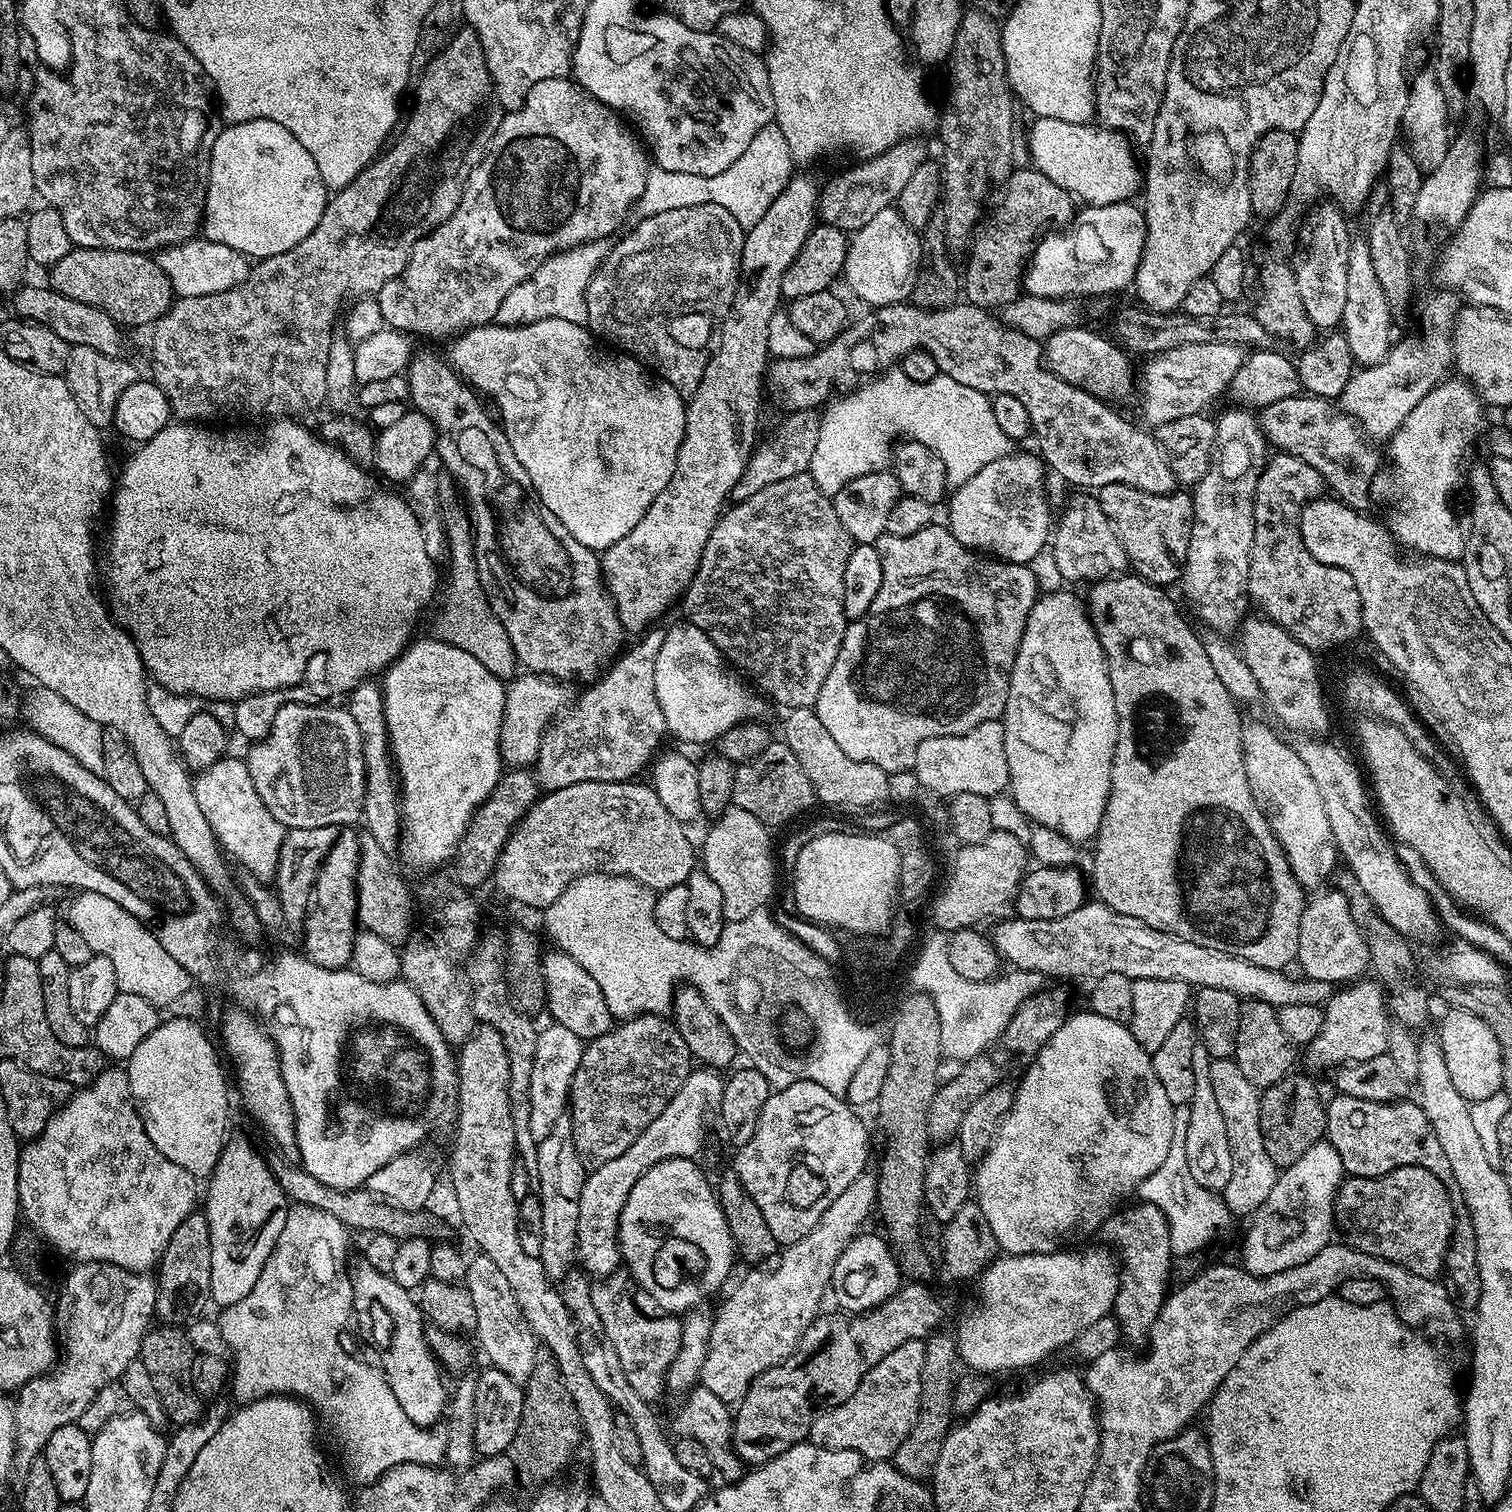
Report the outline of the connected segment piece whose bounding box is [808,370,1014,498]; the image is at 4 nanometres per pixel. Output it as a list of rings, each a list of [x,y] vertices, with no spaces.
[[[889,370],[861,383],[851,392],[837,395],[823,409],[818,430],[818,446],[814,446],[814,458],[808,471],[812,473],[818,490],[834,498],[838,490],[846,486],[846,482],[862,478],[862,474],[885,471],[893,463],[894,441],[897,438],[917,440],[934,450],[945,462],[946,474],[957,485],[974,478],[974,474],[978,474],[982,466],[998,462],[998,458],[1009,455],[1014,448],[1013,441],[1008,440],[1002,430],[998,430],[989,393],[962,386],[962,382],[954,382],[954,378],[949,376],[935,376],[930,382],[910,382],[906,374]]]

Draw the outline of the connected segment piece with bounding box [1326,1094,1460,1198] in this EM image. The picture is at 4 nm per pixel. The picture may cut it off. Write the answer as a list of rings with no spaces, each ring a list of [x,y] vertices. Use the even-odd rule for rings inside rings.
[[[1339,1094],[1333,1097],[1333,1100],[1329,1099],[1326,1104],[1326,1139],[1334,1146],[1334,1150],[1338,1150],[1338,1158],[1342,1158],[1342,1166],[1348,1176],[1385,1176],[1395,1168],[1413,1164],[1430,1170],[1430,1174],[1434,1174],[1434,1178],[1438,1178],[1438,1182],[1446,1186],[1451,1196],[1459,1197],[1460,1191],[1454,1182],[1454,1170],[1450,1170],[1450,1161],[1446,1159],[1446,1153],[1442,1150],[1438,1137],[1434,1134],[1426,1114],[1420,1109],[1419,1103],[1408,1104],[1407,1099],[1397,1100],[1394,1104],[1366,1102],[1362,1098],[1350,1098]]]

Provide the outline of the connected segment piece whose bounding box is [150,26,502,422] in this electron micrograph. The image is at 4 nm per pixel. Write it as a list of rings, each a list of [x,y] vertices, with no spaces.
[[[461,27],[436,55],[423,65],[422,71],[424,73],[421,74],[420,81],[416,84],[416,105],[413,106],[412,112],[407,113],[406,130],[395,137],[394,141],[396,142],[392,148],[391,146],[385,147],[368,167],[363,168],[352,181],[344,188],[339,189],[329,199],[318,226],[314,226],[314,230],[310,230],[310,234],[306,234],[306,238],[302,238],[302,242],[298,242],[298,246],[294,246],[290,250],[282,250],[282,254],[257,259],[251,265],[248,277],[238,286],[224,290],[222,294],[179,297],[173,303],[172,309],[162,319],[156,321],[151,329],[153,332],[152,372],[150,372],[150,376],[162,390],[162,394],[166,394],[172,407],[172,415],[177,421],[216,422],[212,420],[232,420],[235,416],[304,418],[307,412],[312,412],[319,404],[321,406],[325,403],[327,398],[326,370],[330,358],[330,342],[338,324],[338,317],[345,305],[349,303],[348,296],[363,298],[379,293],[380,288],[386,286],[386,282],[398,278],[398,274],[402,274],[402,270],[406,270],[408,259],[417,242],[429,232],[434,231],[442,222],[446,222],[446,218],[450,218],[450,214],[454,214],[470,174],[476,169],[482,157],[488,153],[488,148],[492,145],[492,139],[502,119],[502,109],[496,100],[496,92],[492,89],[492,79],[486,66],[486,54],[482,50],[480,40],[471,28]]]

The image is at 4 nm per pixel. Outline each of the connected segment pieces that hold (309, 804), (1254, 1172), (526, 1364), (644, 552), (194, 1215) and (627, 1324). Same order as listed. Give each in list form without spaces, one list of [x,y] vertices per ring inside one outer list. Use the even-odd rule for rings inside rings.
[[[319,702],[282,706],[282,710],[274,714],[274,722],[267,734],[249,748],[252,749],[246,755],[246,763],[250,778],[254,778],[254,790],[258,790],[270,814],[282,822],[285,830],[335,824],[352,826],[361,819],[366,790],[363,738],[347,707],[327,708]]]
[[[1235,1059],[1213,1060],[1210,1066],[1210,1082],[1214,1086],[1214,1099],[1222,1113],[1222,1119],[1226,1121],[1226,1134],[1230,1138],[1230,1154],[1234,1158],[1234,1170],[1230,1170],[1230,1182],[1226,1182],[1222,1193],[1224,1205],[1228,1207],[1233,1217],[1251,1217],[1270,1198],[1270,1190],[1274,1190],[1274,1182],[1278,1175],[1276,1164],[1266,1154],[1266,1142],[1262,1142],[1262,1130],[1260,1129],[1260,1093],[1261,1089],[1254,1087],[1242,1070],[1238,1070]]]
[[[476,1254],[476,1257],[473,1255],[469,1259],[466,1278],[462,1283],[472,1293],[476,1315],[474,1336],[480,1339],[480,1348],[488,1359],[487,1363],[502,1370],[502,1374],[510,1374],[516,1384],[527,1384],[538,1359],[538,1341],[526,1318],[522,1318],[522,1310],[518,1310],[518,1302],[514,1299],[514,1290],[510,1290],[498,1265],[483,1254]]]
[[[793,175],[788,185],[781,190],[781,193],[770,203],[770,208],[766,210],[762,218],[754,223],[752,228],[747,229],[744,234],[744,245],[742,246],[742,258],[740,259],[740,281],[736,287],[736,293],[732,299],[732,305],[728,307],[728,313],[724,319],[719,321],[718,335],[714,340],[714,347],[711,349],[708,357],[708,365],[700,379],[700,385],[696,391],[691,393],[690,399],[687,401],[685,410],[685,436],[682,438],[681,448],[677,454],[677,464],[674,466],[673,476],[670,478],[665,488],[653,502],[649,509],[646,510],[638,524],[624,538],[619,538],[618,542],[614,542],[612,546],[605,549],[600,556],[600,575],[604,578],[604,586],[612,596],[613,602],[616,604],[616,613],[620,619],[620,623],[624,626],[625,633],[635,634],[643,633],[649,629],[656,619],[671,606],[672,603],[681,599],[682,593],[688,587],[688,583],[694,578],[694,574],[700,565],[702,558],[702,550],[706,546],[706,538],[710,538],[710,534],[714,530],[714,526],[720,521],[722,513],[725,511],[726,503],[732,494],[732,487],[738,482],[738,478],[742,478],[744,468],[748,464],[748,459],[752,457],[754,449],[757,447],[758,439],[756,440],[756,427],[760,424],[760,392],[766,388],[766,373],[770,367],[770,357],[768,354],[768,338],[770,335],[770,318],[774,318],[774,314],[778,311],[781,305],[782,297],[780,295],[782,274],[786,274],[786,270],[790,266],[790,262],[794,262],[794,258],[798,254],[798,250],[802,250],[802,246],[806,242],[806,238],[812,233],[814,225],[818,220],[818,205],[820,202],[821,185],[815,184],[808,176]]]
[[[194,1210],[182,1218],[182,1226],[174,1230],[166,1250],[160,1255],[156,1280],[156,1310],[165,1325],[184,1326],[190,1318],[205,1315],[204,1307],[209,1307],[212,1291],[210,1290],[210,1226],[203,1211]]]
[[[620,1275],[605,1276],[592,1284],[594,1308],[601,1319],[606,1338],[622,1362],[623,1373],[631,1388],[640,1398],[656,1402],[666,1392],[666,1377],[682,1342],[682,1323],[672,1314],[647,1316],[640,1312],[639,1306],[632,1301],[633,1281],[627,1275]]]

